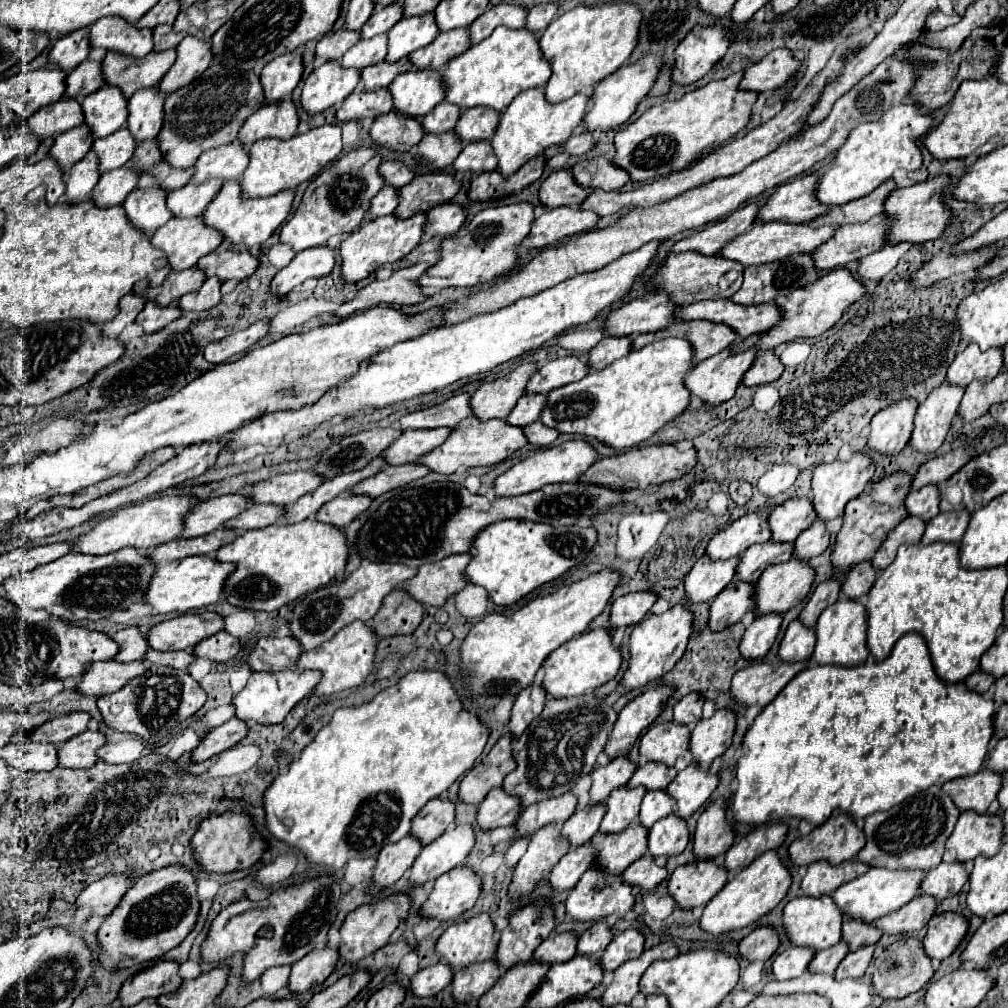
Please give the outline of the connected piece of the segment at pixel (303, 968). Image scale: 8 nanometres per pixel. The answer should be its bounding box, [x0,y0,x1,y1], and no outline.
[288,948,338,994]

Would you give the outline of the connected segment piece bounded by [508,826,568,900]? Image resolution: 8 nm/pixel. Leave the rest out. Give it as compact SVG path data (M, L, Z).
M546 826L540 834L530 838L526 854L514 868L514 876L508 888L508 896L518 900L534 892L540 880L546 880L550 870L560 862L560 858L568 852L568 844L560 838L560 830L556 826Z

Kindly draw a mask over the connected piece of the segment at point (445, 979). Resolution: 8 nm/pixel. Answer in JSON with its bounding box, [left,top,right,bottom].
[410,962,452,998]

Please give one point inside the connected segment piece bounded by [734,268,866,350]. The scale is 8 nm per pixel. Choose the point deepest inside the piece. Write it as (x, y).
(810, 311)

